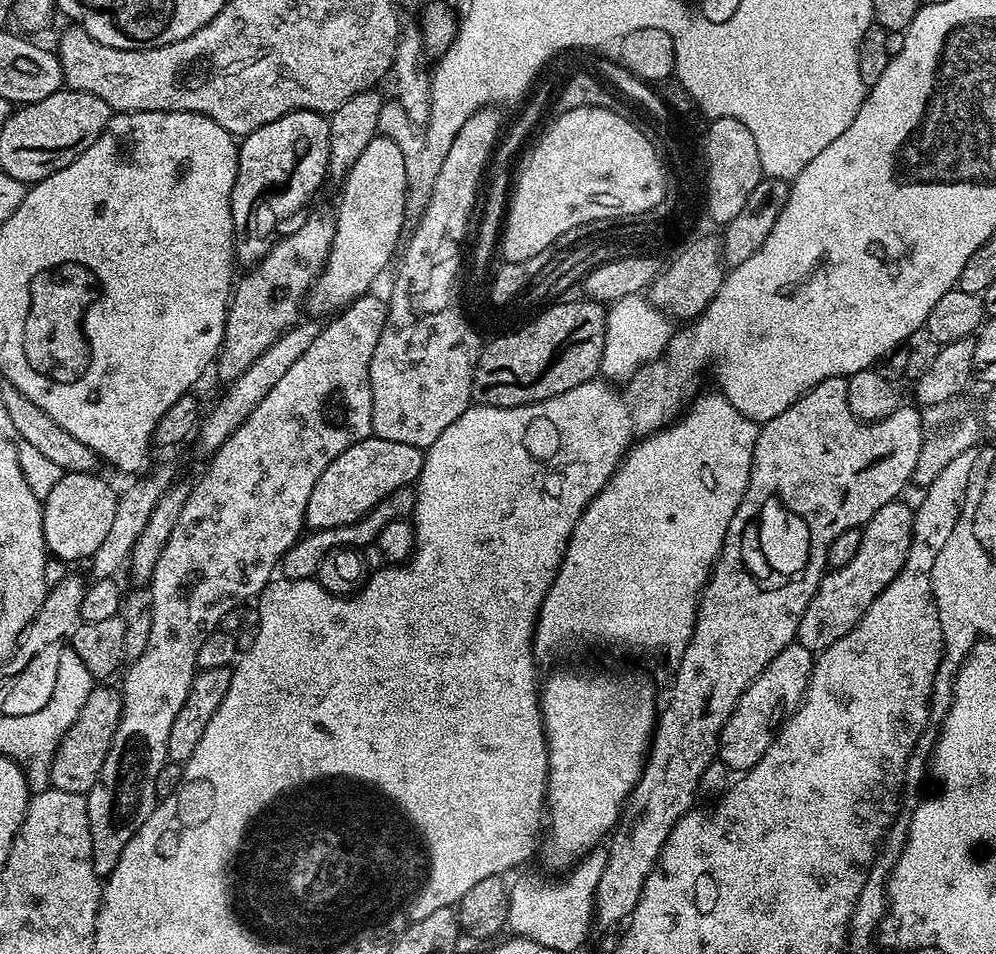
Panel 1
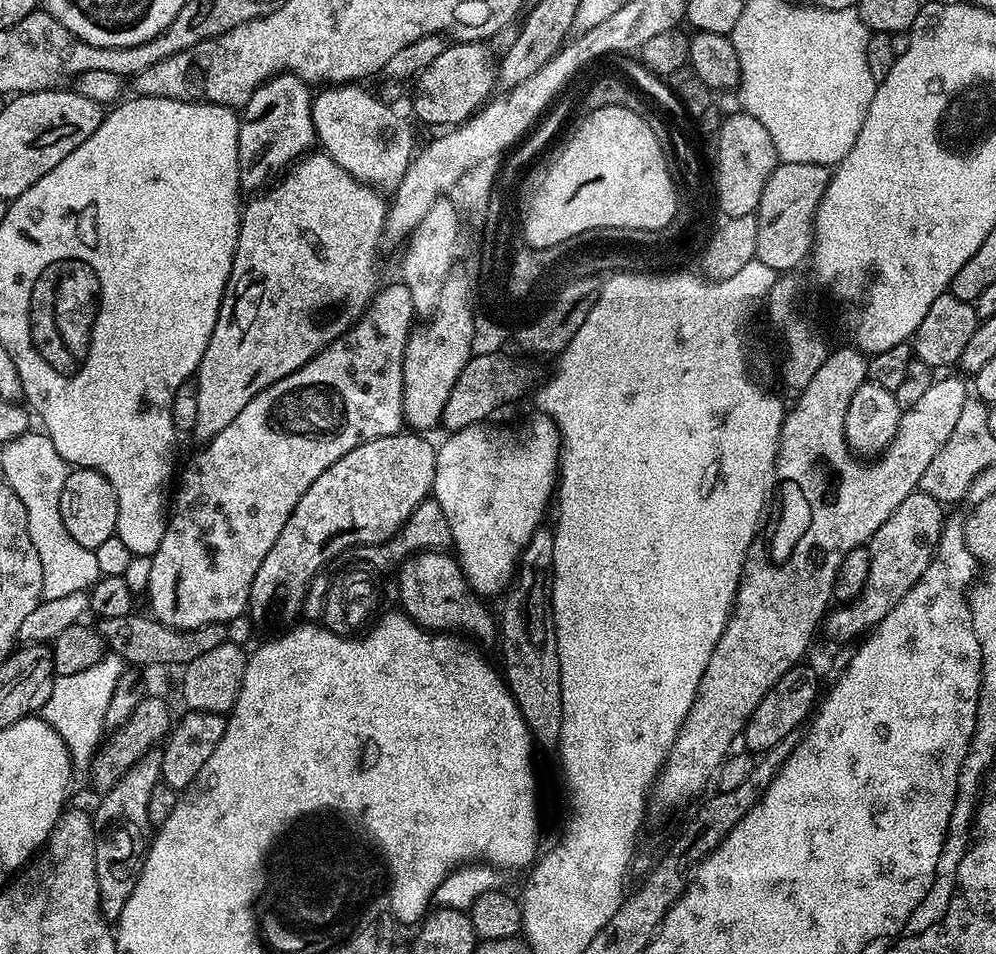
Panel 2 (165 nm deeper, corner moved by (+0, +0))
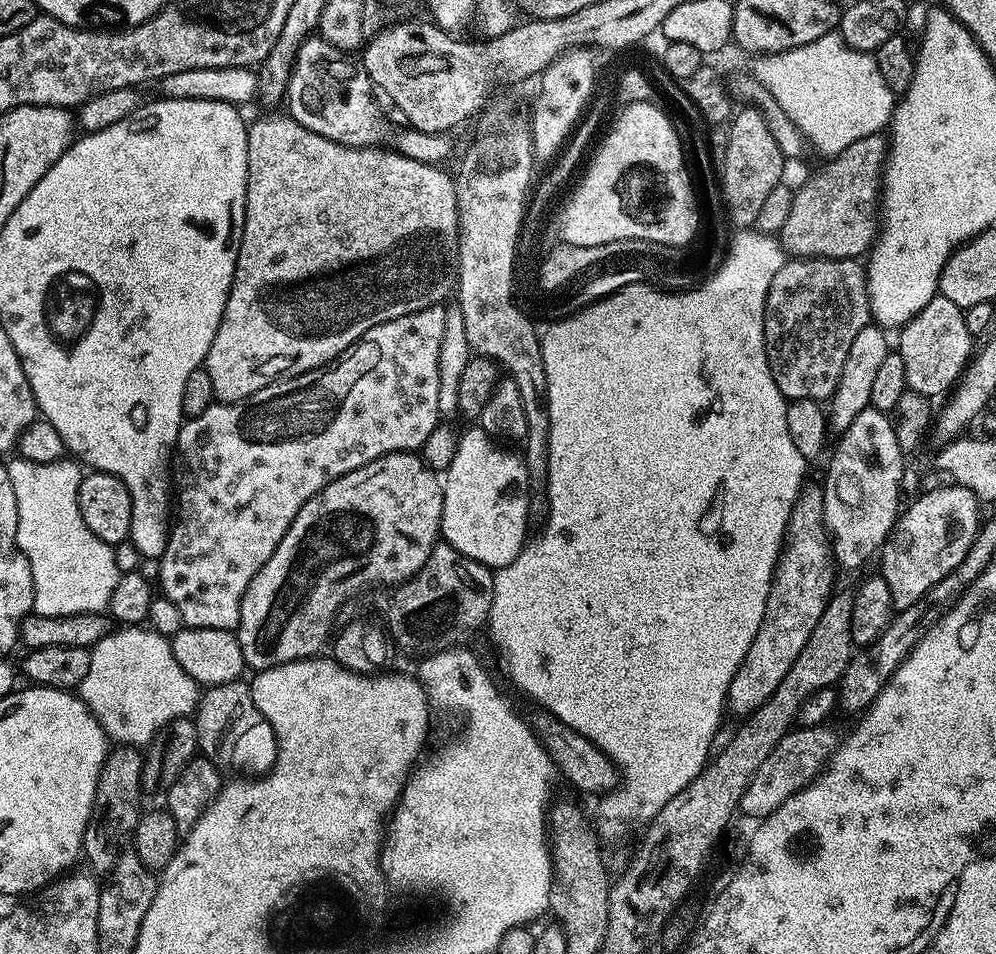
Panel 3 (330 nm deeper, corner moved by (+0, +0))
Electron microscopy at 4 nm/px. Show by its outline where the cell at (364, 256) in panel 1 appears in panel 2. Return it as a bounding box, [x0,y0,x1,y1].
[311,85,416,192]

